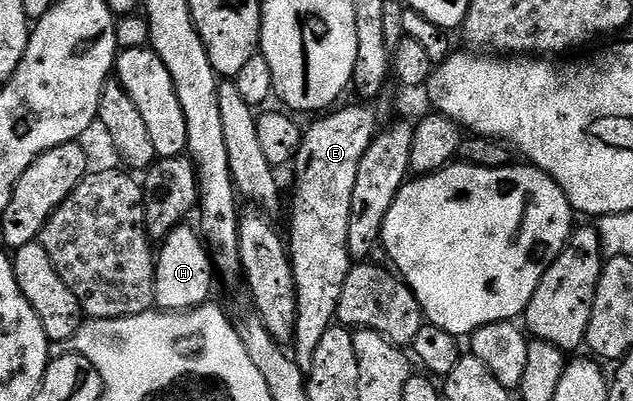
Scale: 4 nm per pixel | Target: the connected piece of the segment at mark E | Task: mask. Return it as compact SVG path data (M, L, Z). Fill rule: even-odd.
M345 106L313 123L303 136L307 164L297 184L295 212L291 220L289 255L298 290L297 330L293 355L301 372L308 376L313 354L321 338L338 317L341 291L353 261L348 246L349 218L352 216L353 187L361 158L380 131L379 114L373 106Z

